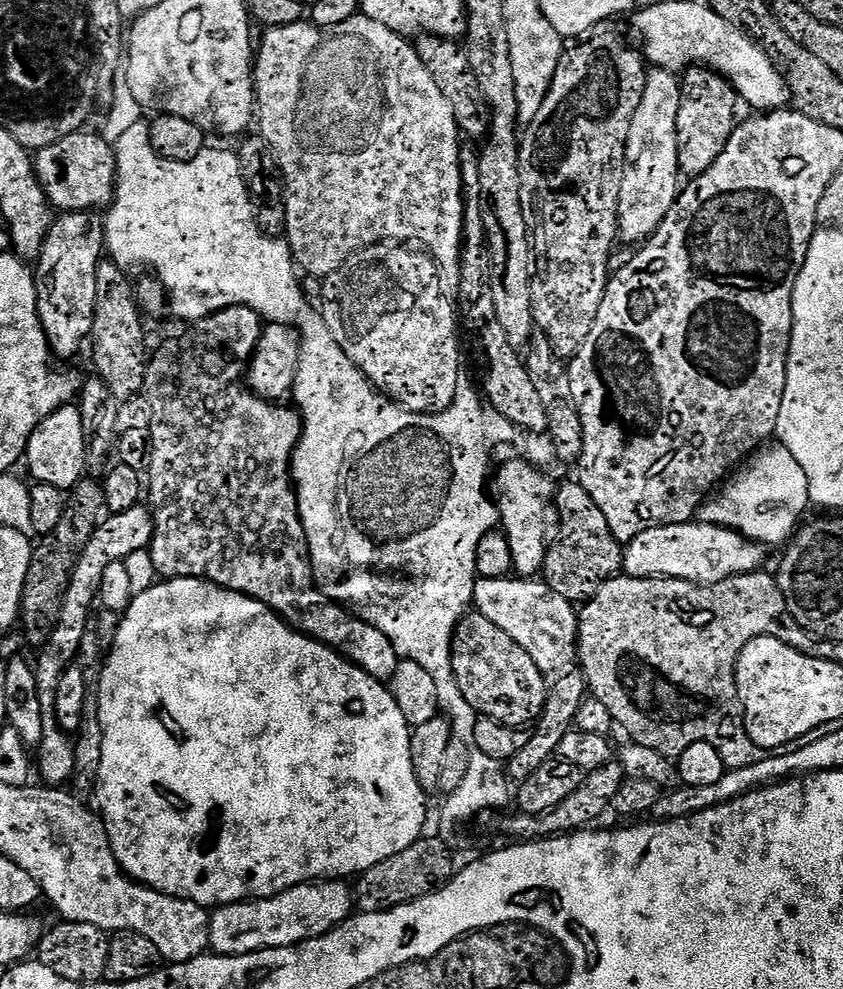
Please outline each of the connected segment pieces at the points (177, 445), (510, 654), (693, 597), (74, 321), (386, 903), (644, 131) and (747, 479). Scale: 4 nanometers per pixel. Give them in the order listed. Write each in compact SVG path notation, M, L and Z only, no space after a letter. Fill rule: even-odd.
M227 308L185 328L188 329L181 336L166 341L156 353L151 353L142 391L148 407L146 431L150 441L146 473L152 479L152 500L160 507L154 512L150 545L157 573L164 578L185 576L207 580L229 592L241 592L271 609L288 627L340 653L367 676L381 682L391 681L398 657L390 640L338 604L322 602L314 587L305 549L292 541L284 525L287 512L293 511L294 500L289 485L280 479L283 476L285 479L292 452L300 440L299 415L291 407L280 408L284 406L262 400L243 387L240 389L228 376L208 372L208 364L232 364L236 352L254 352L262 335L262 318L252 308Z
M479 614L465 615L456 625L456 632L452 635L452 673L458 690L462 690L462 698L470 702L477 717L493 720L508 728L520 730L523 724L531 725L539 717L548 697L549 685L544 684L545 673L534 666L530 654L526 654L522 646L515 644L509 636L502 634L502 630L498 630L498 626Z
M771 571L747 572L741 576L731 576L722 582L713 584L691 584L689 580L669 580L657 578L643 580L637 576L617 574L606 581L591 600L587 601L578 612L578 664L586 681L587 691L590 696L602 702L603 706L612 715L613 725L624 727L624 732L631 743L644 746L649 750L669 758L678 758L682 753L695 744L709 744L714 750L720 752L720 757L725 769L754 766L765 758L765 749L758 748L754 741L746 734L744 722L741 719L740 701L736 698L736 659L738 654L750 642L759 636L773 636L782 641L789 639L788 635L794 632L794 625L784 610L784 599L776 585L776 577Z
M65 212L57 215L48 227L44 247L40 249L34 268L36 284L68 284L68 288L36 288L36 292L44 292L44 296L36 296L36 304L60 304L60 312L48 312L48 328L44 335L51 351L55 355L57 352L64 360L70 359L89 335L96 268L105 252L104 225L99 215L92 212ZM72 284L84 284L84 288L80 288L84 296L76 296L76 288L72 288ZM48 292L52 292L52 296L48 296Z
M439 838L416 840L406 850L394 854L394 858L386 858L386 862L378 862L370 870L366 870L355 881L354 904L361 913L388 912L403 904L432 896L439 888L449 884L454 875L452 856L448 853L449 845Z
M652 70L642 90L638 110L630 122L630 134L624 147L624 173L616 210L618 236L621 241L647 241L672 209L681 181L678 162L676 122L680 109L681 81L671 72Z
M772 442L757 448L743 461L723 481L719 491L701 504L695 519L702 524L732 528L761 546L783 545L797 531L800 515L809 504L808 483L802 468L784 444Z

